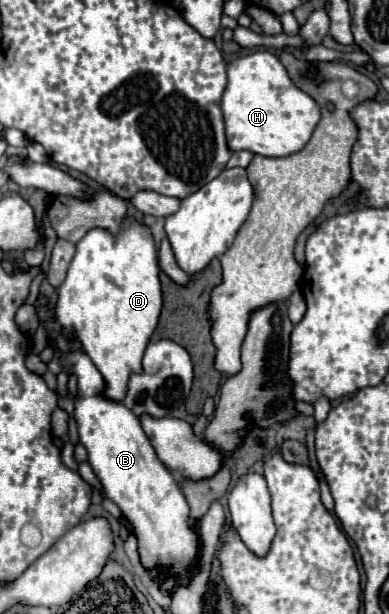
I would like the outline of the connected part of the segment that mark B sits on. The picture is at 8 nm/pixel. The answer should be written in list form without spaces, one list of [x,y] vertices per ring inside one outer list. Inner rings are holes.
[[[60,329],[52,331],[50,337],[64,353],[64,369],[78,377],[74,417],[78,423],[80,443],[88,451],[88,463],[100,479],[106,497],[120,507],[124,519],[132,525],[138,539],[142,567],[158,585],[162,595],[172,597],[178,587],[190,585],[196,559],[200,557],[200,537],[192,525],[194,521],[190,519],[186,497],[182,495],[182,489],[174,481],[172,473],[154,455],[154,449],[140,427],[140,419],[126,409],[124,403],[114,403],[102,397],[104,379],[80,345],[72,343],[72,339],[64,339]]]

